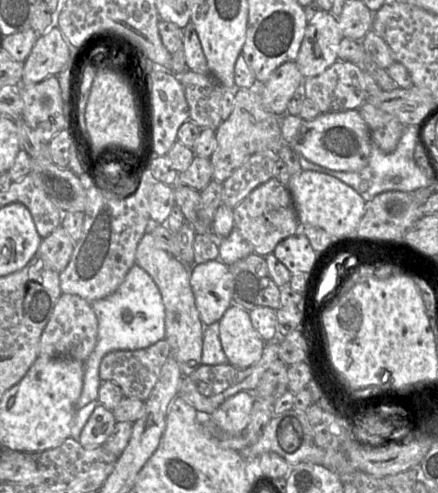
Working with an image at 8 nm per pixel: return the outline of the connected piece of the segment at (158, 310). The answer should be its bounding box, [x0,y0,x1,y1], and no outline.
[70,264,165,440]

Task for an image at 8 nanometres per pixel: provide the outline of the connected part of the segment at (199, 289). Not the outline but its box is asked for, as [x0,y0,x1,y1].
[190,260,232,326]

